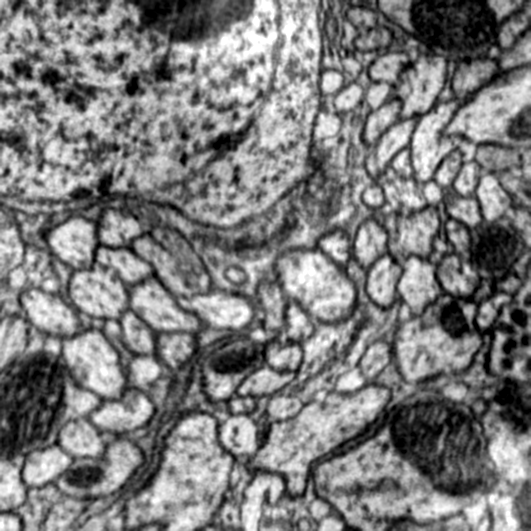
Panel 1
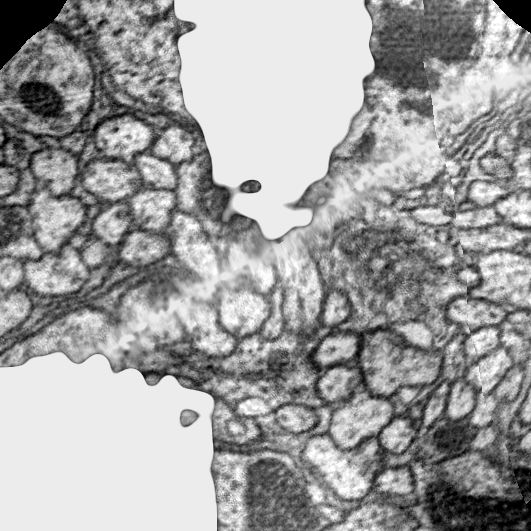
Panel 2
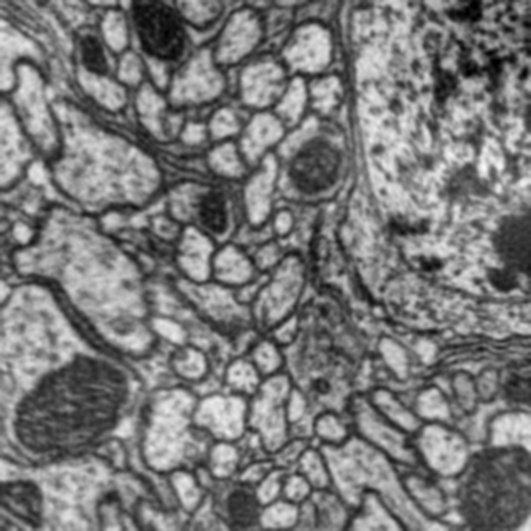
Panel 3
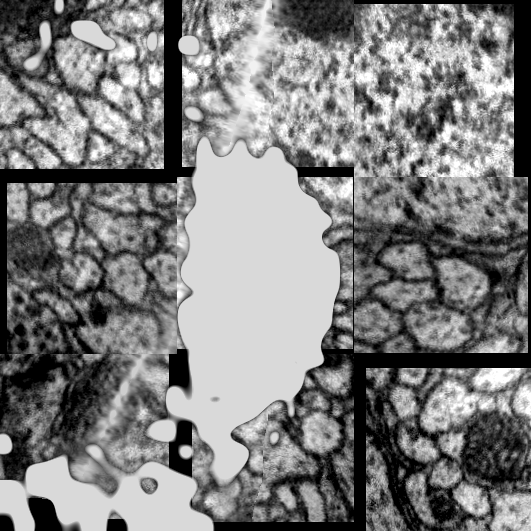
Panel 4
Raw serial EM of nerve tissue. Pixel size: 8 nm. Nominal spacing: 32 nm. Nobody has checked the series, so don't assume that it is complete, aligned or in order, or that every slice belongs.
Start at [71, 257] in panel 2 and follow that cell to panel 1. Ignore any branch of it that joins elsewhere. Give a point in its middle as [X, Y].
[118, 418]

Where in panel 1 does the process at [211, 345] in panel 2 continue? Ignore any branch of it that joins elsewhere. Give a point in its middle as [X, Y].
[264, 382]

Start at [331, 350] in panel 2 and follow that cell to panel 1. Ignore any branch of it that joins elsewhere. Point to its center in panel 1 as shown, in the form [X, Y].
[371, 239]

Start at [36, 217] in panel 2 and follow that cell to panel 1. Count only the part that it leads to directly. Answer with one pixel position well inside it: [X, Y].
[95, 362]

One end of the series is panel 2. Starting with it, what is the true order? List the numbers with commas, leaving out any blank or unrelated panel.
2, 3, 4, 1

